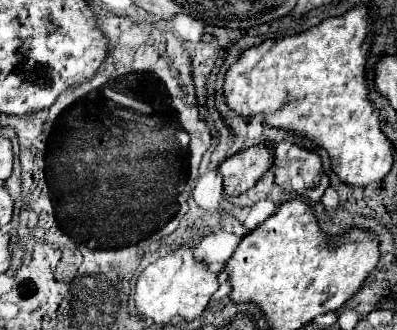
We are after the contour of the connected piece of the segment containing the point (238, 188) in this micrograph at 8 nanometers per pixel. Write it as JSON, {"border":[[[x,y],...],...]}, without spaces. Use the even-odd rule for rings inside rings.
{"border":[[[265,144],[245,148],[235,156],[227,158],[219,166],[219,172],[225,178],[225,194],[239,196],[249,188],[253,188],[257,180],[271,168],[273,160],[275,152]]]}

